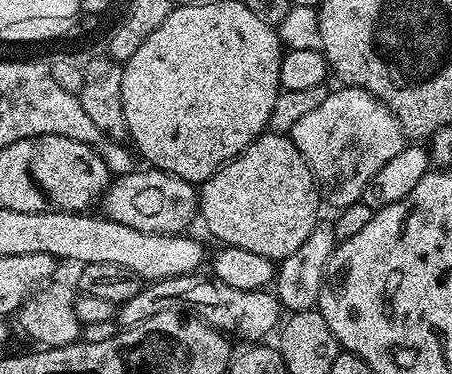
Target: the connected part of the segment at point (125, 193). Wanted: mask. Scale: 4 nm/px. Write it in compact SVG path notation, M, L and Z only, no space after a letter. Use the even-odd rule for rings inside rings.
M142 167L132 173L115 176L101 198L101 212L124 227L136 227L145 233L185 234L199 216L198 189L191 182L153 167Z

